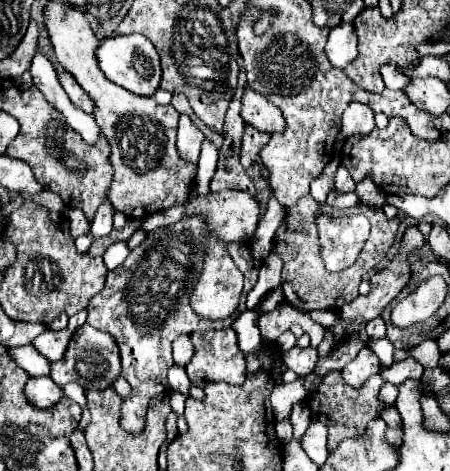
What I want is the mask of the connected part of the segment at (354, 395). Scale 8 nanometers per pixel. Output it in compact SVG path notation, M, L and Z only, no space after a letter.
M337 371L327 373L321 379L317 391L311 393L305 399L305 405L311 409L311 419L313 421L321 421L329 429L329 441L327 441L329 451L333 451L347 437L359 437L359 435L363 435L367 423L373 421L373 419L379 419L381 411L385 411L385 409L391 407L391 405L387 405L387 403L383 403L379 399L379 391L381 391L383 385L385 385L385 379L381 375L371 377L361 389L347 387Z

